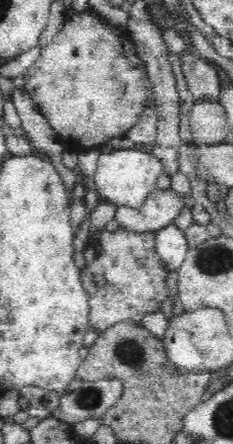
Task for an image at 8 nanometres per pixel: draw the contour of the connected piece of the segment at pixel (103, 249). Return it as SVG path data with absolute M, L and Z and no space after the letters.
M119 227L114 232L103 230L98 241L98 254L92 251L87 265L81 270L83 289L89 300L89 325L98 334L102 334L115 323L132 321L141 324L147 313L161 312L161 303L169 297L167 288L167 269L159 264L156 252L155 232L132 232Z

